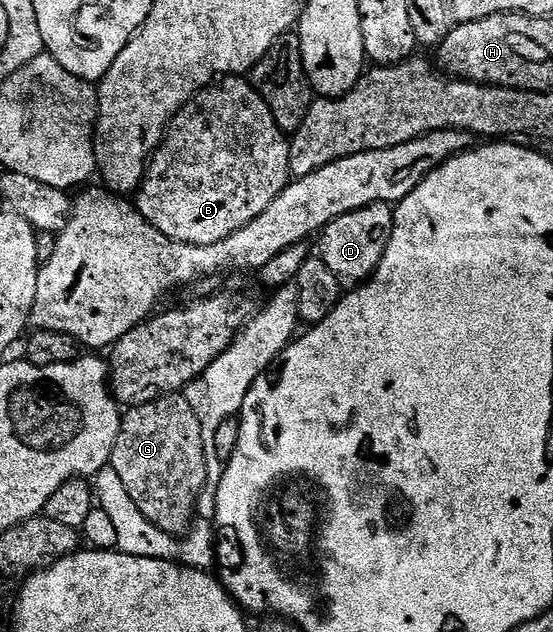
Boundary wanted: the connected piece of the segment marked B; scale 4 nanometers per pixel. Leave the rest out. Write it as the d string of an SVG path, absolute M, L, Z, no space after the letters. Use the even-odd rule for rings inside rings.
M231 76L219 79L216 86L203 88L174 115L162 143L150 157L146 176L136 193L136 207L169 240L192 246L212 246L212 242L220 242L248 226L248 222L260 218L291 179L287 133L277 125L273 109L251 81Z

